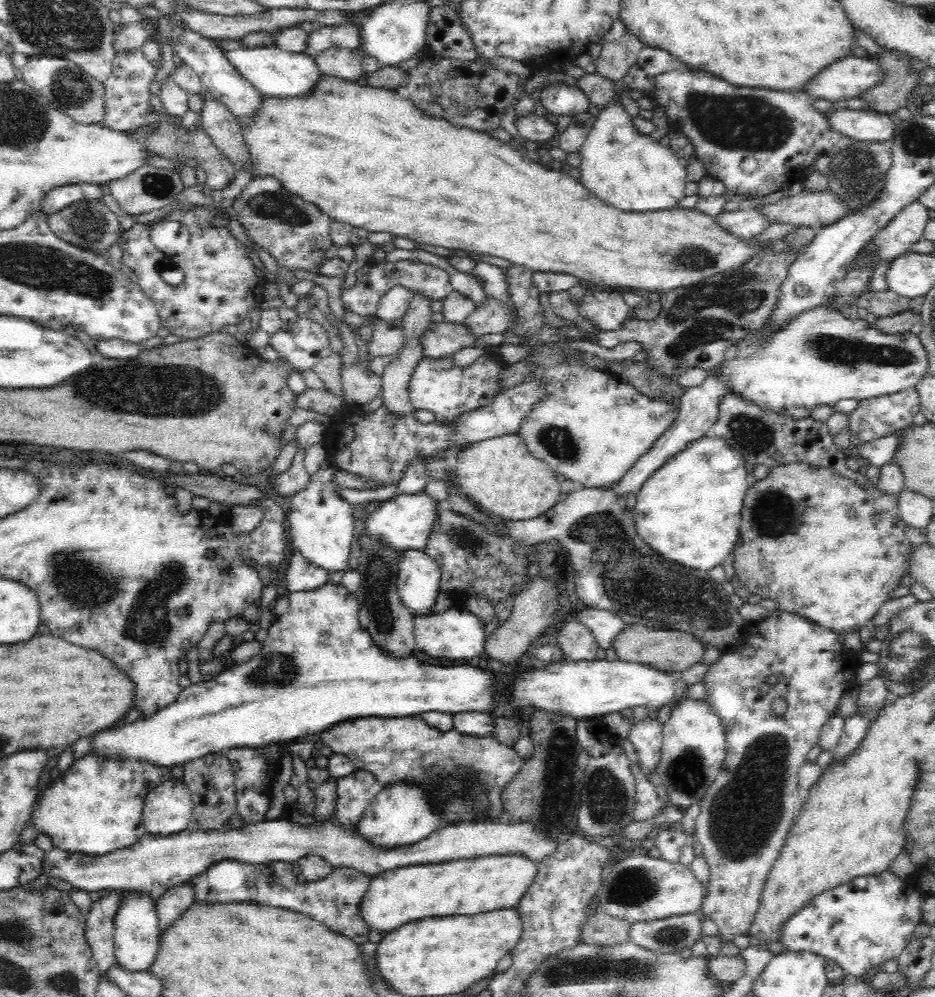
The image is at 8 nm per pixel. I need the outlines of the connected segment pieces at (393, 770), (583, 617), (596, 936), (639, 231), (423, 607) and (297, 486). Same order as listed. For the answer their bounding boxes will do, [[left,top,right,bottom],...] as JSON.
[[318,715,525,810],[576,607,626,649],[582,907,635,948],[238,75,808,294],[397,551,440,616],[272,449,309,497]]

